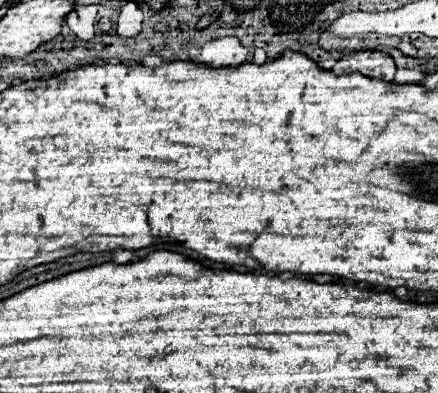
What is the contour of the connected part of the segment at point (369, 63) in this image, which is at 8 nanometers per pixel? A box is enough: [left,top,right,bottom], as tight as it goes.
[332,50,396,82]

